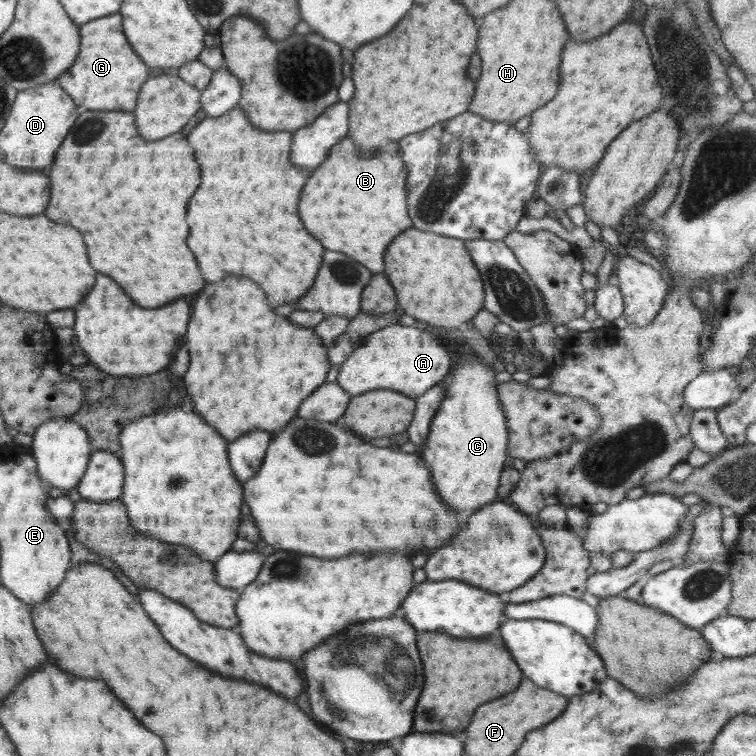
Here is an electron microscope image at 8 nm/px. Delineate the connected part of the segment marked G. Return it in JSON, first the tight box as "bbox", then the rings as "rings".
{"bbox":[58,13,150,114],"rings":[[[118,13],[79,26],[80,52],[74,64],[58,77],[60,86],[72,96],[80,114],[95,111],[133,111],[140,86],[149,79],[150,67],[138,58],[128,42]]]}

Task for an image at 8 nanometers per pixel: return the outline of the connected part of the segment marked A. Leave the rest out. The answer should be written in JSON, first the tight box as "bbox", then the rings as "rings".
{"bbox":[336,324,450,396],"rings":[[[402,324],[390,325],[362,340],[340,365],[336,382],[352,396],[378,388],[420,396],[449,373],[450,354],[434,333]]]}

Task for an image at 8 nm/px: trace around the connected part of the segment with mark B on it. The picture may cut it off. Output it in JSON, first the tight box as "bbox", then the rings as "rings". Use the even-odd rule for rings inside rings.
{"bbox":[298,136,413,274],"rings":[[[350,136],[340,139],[326,160],[311,173],[298,206],[306,230],[316,236],[324,248],[352,256],[373,274],[384,273],[382,258],[388,244],[402,230],[413,227],[406,210],[407,174],[405,162],[398,158],[400,147],[396,141],[390,141],[378,150],[366,160],[360,157]]]}

